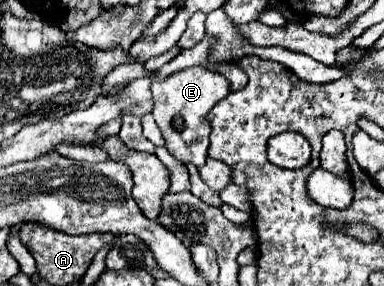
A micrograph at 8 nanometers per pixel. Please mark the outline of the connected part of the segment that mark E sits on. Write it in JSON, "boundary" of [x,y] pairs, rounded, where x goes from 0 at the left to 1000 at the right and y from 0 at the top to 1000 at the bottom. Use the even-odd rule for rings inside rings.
{"boundary":[[[495,234],[479,248],[464,248],[458,262],[443,262],[427,290],[401,290],[396,297],[396,346],[401,346],[401,388],[396,409],[406,437],[422,458],[422,479],[432,493],[432,521],[453,556],[469,570],[500,570],[510,584],[526,584],[536,570],[536,521],[542,521],[542,472],[547,444],[536,430],[542,388],[578,353],[599,325],[599,283],[557,248],[552,234]],[[448,409],[474,409],[484,444],[479,458],[448,451]]]}

